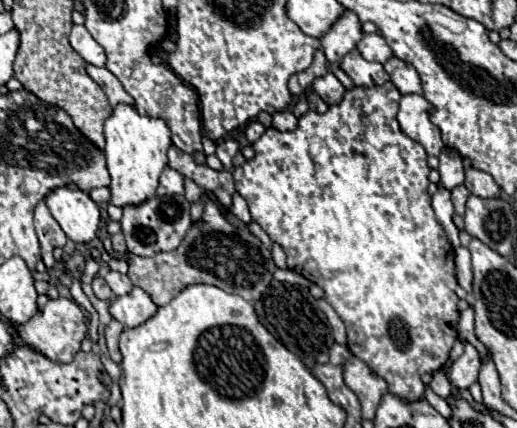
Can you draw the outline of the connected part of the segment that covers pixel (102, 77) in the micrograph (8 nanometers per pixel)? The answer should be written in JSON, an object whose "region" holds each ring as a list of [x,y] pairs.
{"region":[[[88,66],[88,74],[92,76],[92,80],[96,80],[102,86],[102,90],[108,96],[108,102],[110,102],[112,108],[116,108],[118,104],[130,104],[130,106],[134,106],[134,98],[124,90],[124,86],[120,84],[120,80],[108,68]]]}

